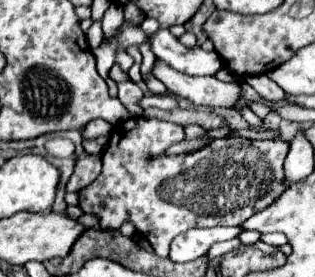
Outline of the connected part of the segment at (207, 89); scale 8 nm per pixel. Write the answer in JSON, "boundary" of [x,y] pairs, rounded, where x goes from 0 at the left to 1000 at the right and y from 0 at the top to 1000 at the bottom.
{"boundary":[[[502,217],[502,289],[559,347],[597,354],[622,383],[711,383],[737,390],[762,361],[762,303],[717,303],[679,274],[590,274],[552,260]]]}

